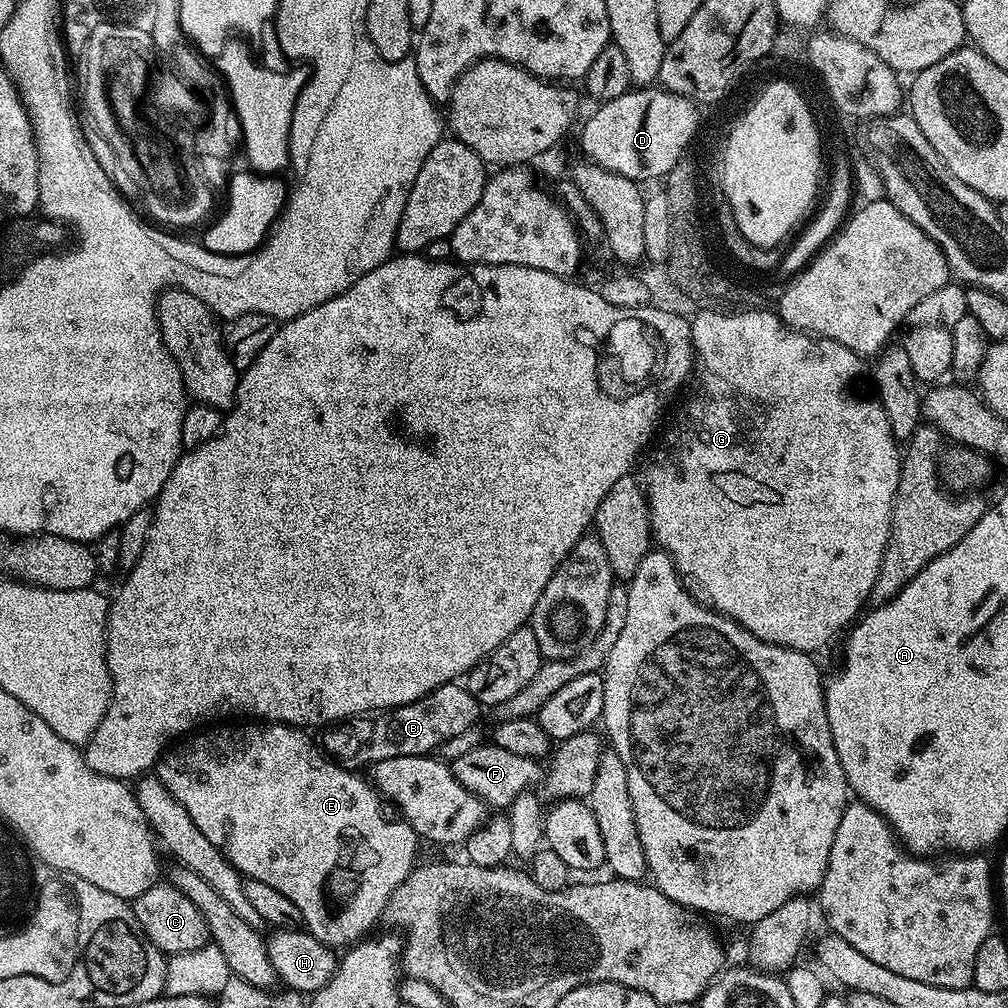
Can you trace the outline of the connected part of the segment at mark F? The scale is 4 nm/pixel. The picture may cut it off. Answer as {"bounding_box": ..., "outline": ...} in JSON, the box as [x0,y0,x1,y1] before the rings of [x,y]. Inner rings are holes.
{"bounding_box":[450,742,542,810],"outline":[[[482,742],[476,748],[471,748],[466,754],[462,754],[462,758],[451,761],[450,767],[454,778],[458,778],[458,782],[462,782],[462,786],[466,786],[466,790],[470,790],[470,794],[474,794],[479,800],[492,810],[506,810],[514,802],[514,798],[518,798],[518,794],[535,789],[542,780],[542,764],[535,756],[523,756],[522,754],[510,754],[510,750],[502,750],[502,746],[491,742]]]}

